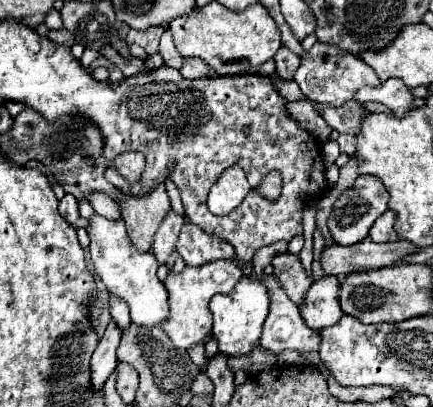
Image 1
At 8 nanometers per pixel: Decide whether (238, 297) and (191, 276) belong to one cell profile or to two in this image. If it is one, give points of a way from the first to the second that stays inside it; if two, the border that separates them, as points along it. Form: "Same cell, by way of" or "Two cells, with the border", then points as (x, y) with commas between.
Two cells, with the border (211, 315), (209, 310), (210, 299), (213, 299), (213, 296), (218, 293), (230, 293), (236, 286), (236, 283), (240, 279), (245, 278), (245, 276)

